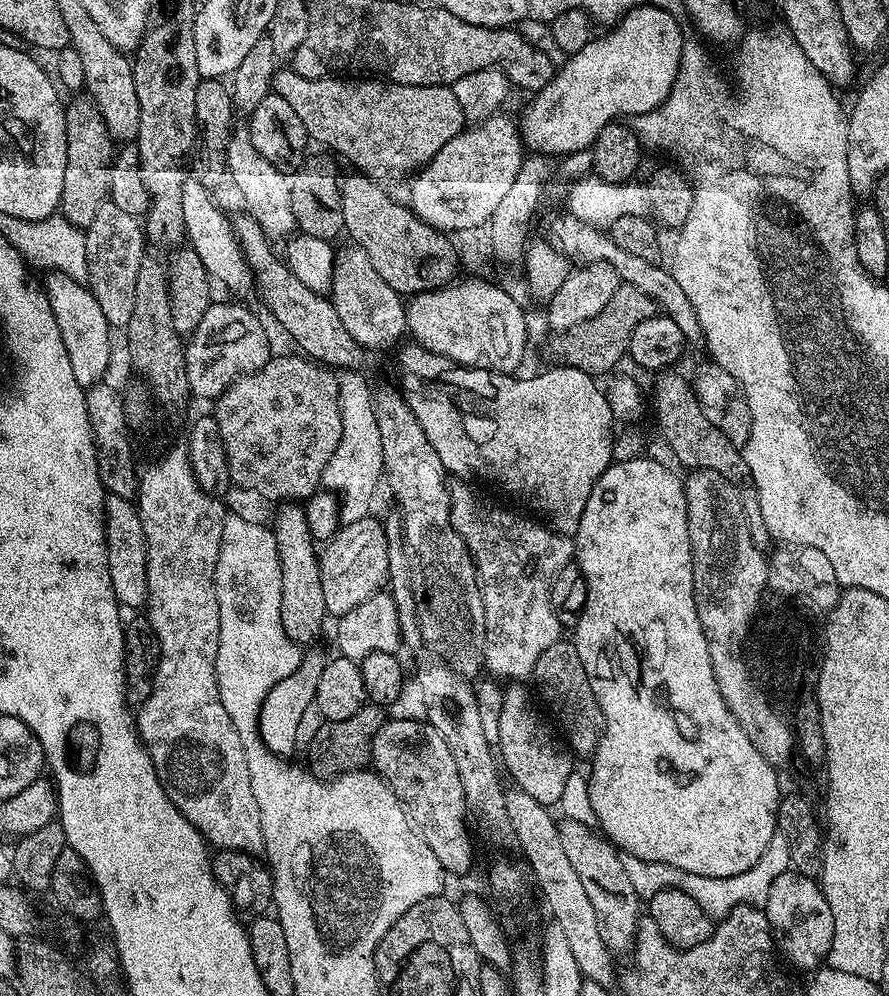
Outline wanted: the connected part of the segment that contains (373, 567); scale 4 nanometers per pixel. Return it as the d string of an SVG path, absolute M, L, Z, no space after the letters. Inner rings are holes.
M374 519L345 523L334 539L323 545L319 553L322 595L326 597L326 606L333 617L345 616L350 610L354 610L354 606L373 596L378 590L377 586L388 583L386 528ZM340 576L344 579L344 584L340 584ZM360 580L364 584L360 584Z

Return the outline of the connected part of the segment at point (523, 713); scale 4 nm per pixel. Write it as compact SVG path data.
M520 682L509 683L505 687L508 689L505 690L504 697L500 700L500 717L496 720L496 736L494 732L498 756L502 761L503 771L505 773L508 771L512 775L512 780L516 783L513 785L519 791L530 794L534 802L556 806L559 805L562 790L574 770L574 764L572 764L574 756L566 747L565 741L554 731L553 725L551 723L548 725L544 721L545 713L541 705L537 703L534 696L532 701L531 694L524 687L525 685Z

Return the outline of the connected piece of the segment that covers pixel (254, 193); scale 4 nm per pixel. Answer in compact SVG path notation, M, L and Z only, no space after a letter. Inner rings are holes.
M237 127L228 139L228 176L236 183L236 188L248 207L245 208L247 215L256 219L269 237L287 237L297 231L294 208L291 205L292 180L273 164L266 162L258 150L254 150L254 142L250 142L247 127Z

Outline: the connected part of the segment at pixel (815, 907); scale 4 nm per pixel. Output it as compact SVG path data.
M789 870L774 878L774 886L770 886L768 901L762 906L762 911L772 927L772 939L779 955L785 961L788 959L796 968L811 970L819 969L827 961L830 942L834 942L834 914L824 891L813 877Z

